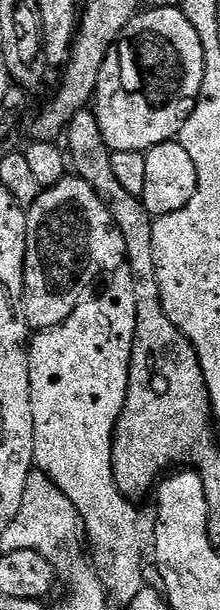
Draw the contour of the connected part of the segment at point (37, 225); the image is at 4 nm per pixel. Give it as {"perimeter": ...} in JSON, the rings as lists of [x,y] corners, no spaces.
{"perimeter":[[[68,174],[60,182],[43,190],[26,212],[26,261],[22,291],[26,323],[34,330],[60,326],[73,314],[76,306],[87,295],[86,287],[101,272],[113,274],[126,263],[124,234],[120,234],[108,206],[104,206],[104,202],[98,197],[96,190],[88,186],[88,182],[84,182],[76,174]]]}

